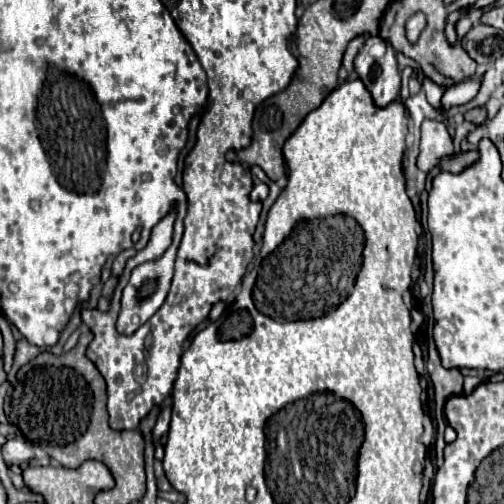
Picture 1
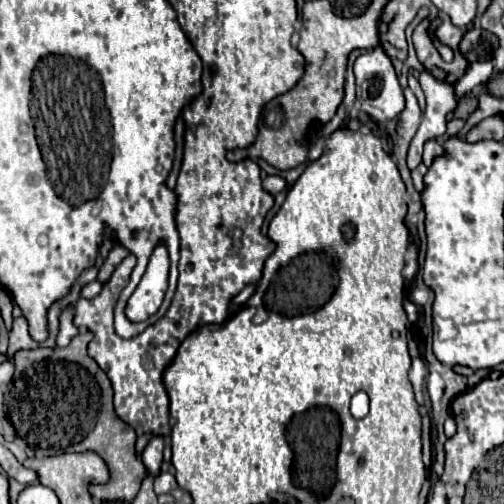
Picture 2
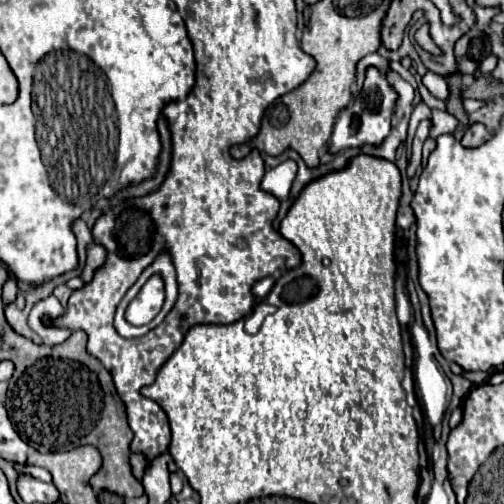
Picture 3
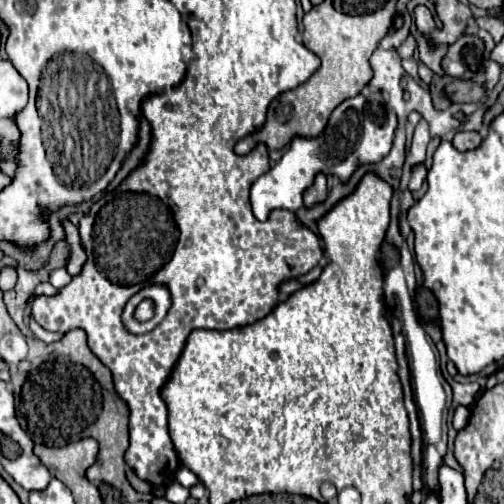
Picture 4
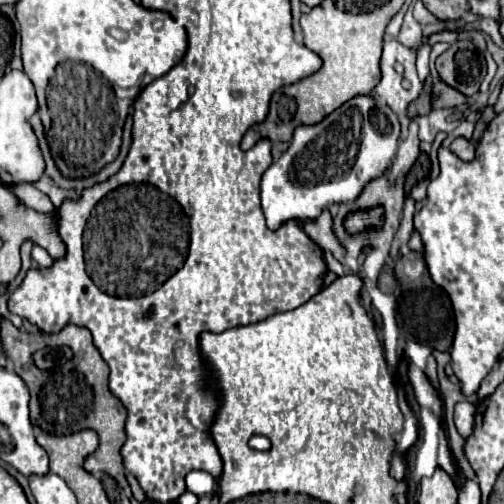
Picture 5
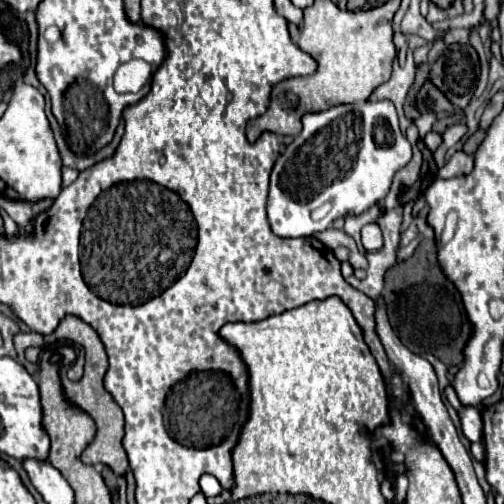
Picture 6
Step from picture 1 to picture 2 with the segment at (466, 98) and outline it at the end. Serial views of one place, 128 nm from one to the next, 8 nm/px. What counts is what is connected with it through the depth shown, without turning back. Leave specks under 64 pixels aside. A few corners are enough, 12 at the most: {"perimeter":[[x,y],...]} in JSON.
{"perimeter":[[492,62],[470,64],[454,86],[456,96],[472,92],[492,76]]}

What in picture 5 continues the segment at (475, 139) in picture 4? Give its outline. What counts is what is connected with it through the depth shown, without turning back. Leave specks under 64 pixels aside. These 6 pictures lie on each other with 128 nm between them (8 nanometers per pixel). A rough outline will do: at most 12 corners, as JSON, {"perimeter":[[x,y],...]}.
{"perimeter":[[456,138],[450,152],[464,162],[474,160],[474,144],[466,138]]}

